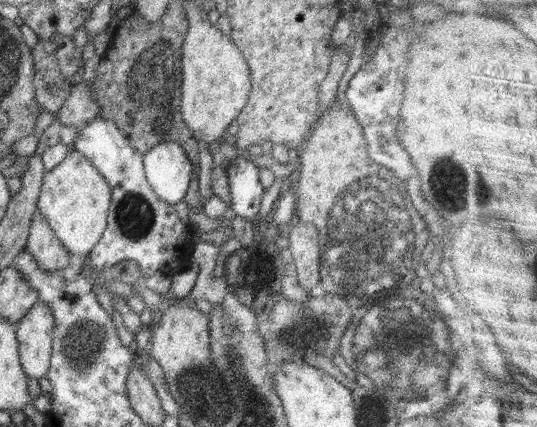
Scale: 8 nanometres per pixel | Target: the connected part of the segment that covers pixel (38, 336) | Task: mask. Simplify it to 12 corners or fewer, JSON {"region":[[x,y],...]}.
{"region":[[34,303],[16,325],[30,379],[50,369],[54,318]]}

